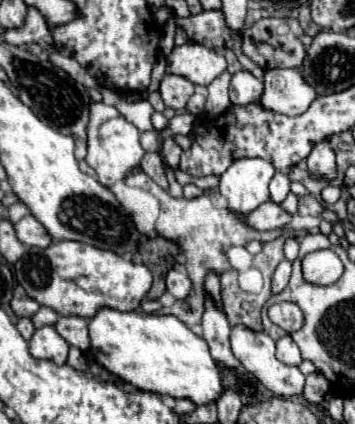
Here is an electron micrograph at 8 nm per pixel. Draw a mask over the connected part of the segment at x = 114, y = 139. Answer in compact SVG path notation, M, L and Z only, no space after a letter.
M103 102L91 104L91 118L87 126L89 134L89 152L87 152L87 164L97 172L97 180L103 186L113 186L119 180L125 180L125 176L139 166L145 150L139 144L139 130L129 124L123 114L119 114L117 108L107 106Z

